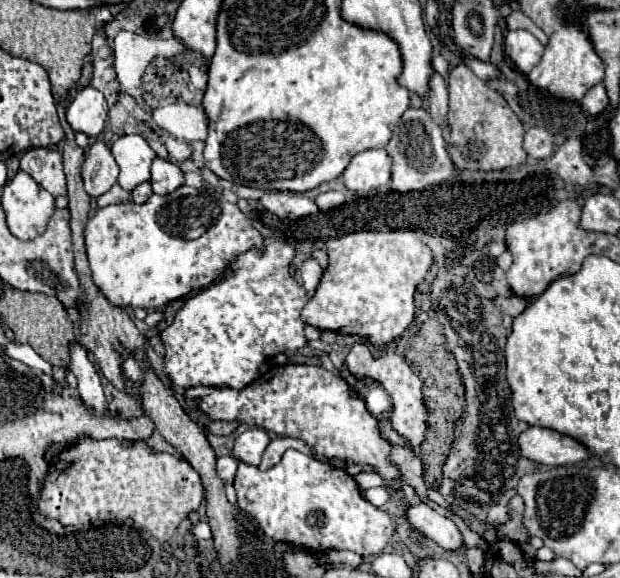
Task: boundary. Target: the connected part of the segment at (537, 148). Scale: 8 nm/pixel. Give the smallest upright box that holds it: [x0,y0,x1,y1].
[524,126,554,160]

